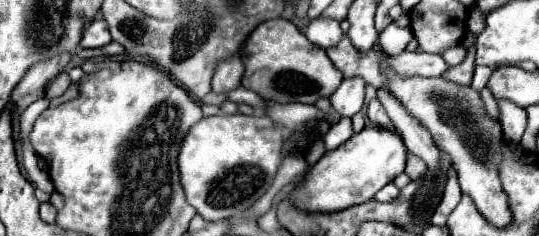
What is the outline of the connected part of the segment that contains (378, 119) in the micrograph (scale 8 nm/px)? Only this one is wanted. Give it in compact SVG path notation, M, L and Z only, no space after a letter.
M376 98L368 104L368 120L370 120L374 126L378 126L378 128L390 128L390 124L392 124L390 118L386 116L382 104L380 104Z

